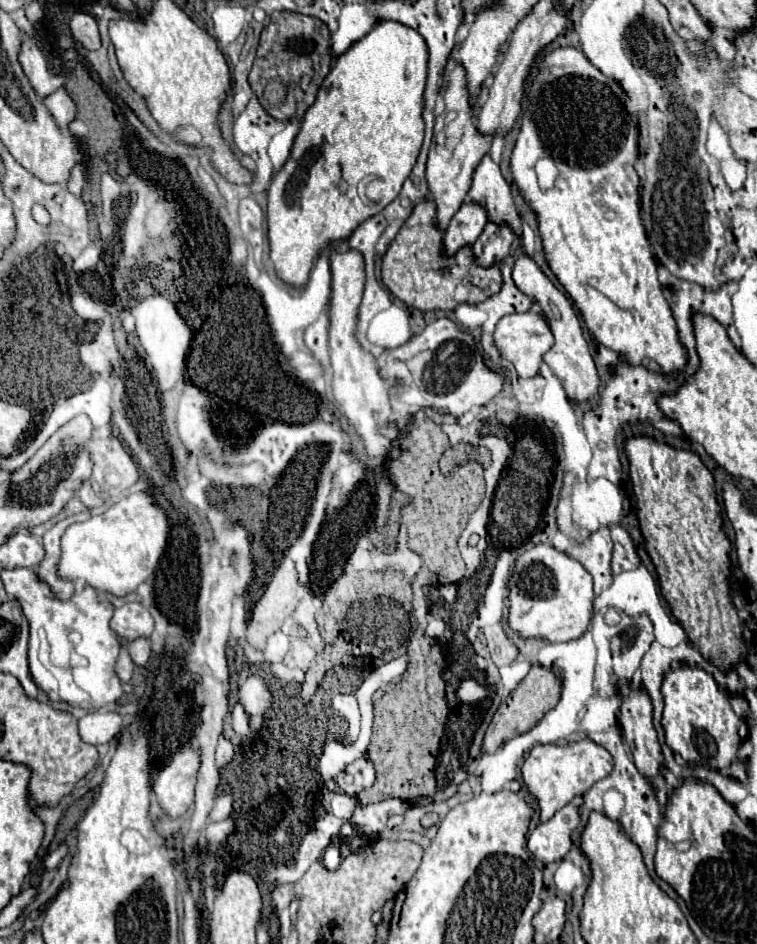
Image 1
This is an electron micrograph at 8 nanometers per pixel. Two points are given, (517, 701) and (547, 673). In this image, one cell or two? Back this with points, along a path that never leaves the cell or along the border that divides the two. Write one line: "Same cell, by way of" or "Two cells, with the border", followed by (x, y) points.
Same cell, by way of (532, 688)

